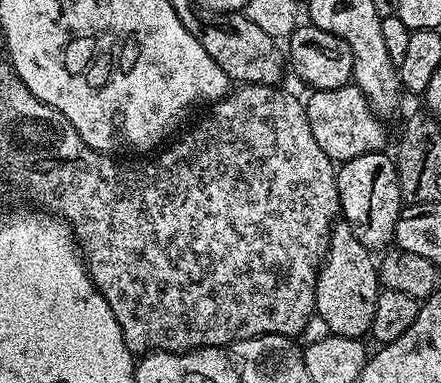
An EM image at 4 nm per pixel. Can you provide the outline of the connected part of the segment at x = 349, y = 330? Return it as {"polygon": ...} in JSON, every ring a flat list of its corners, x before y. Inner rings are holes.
{"polygon":[[336,222,315,282,315,315,329,325,332,335,362,340,370,332,380,290,379,269,372,252,353,237,347,223]]}

